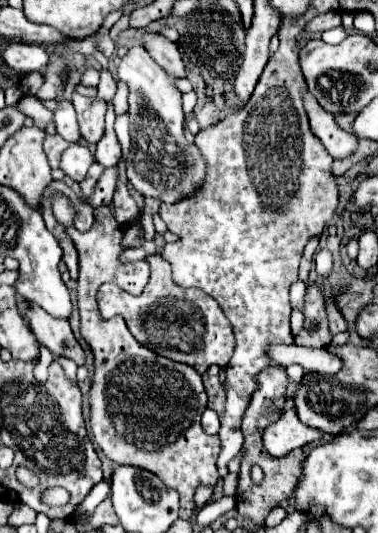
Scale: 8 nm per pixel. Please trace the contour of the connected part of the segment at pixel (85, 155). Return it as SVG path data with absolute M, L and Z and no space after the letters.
M74 143L62 153L60 169L64 169L66 175L72 177L74 181L82 181L92 163L94 163L94 155L90 153L90 149L86 145Z

